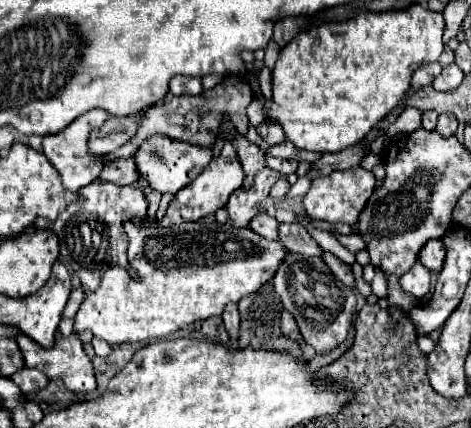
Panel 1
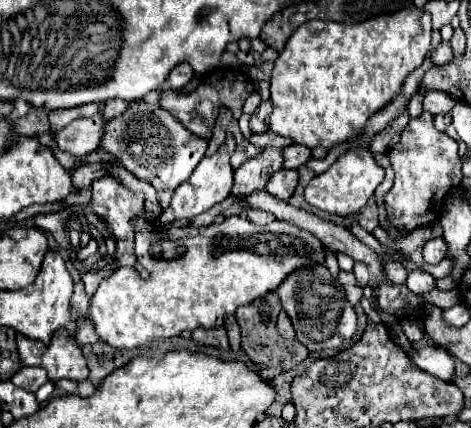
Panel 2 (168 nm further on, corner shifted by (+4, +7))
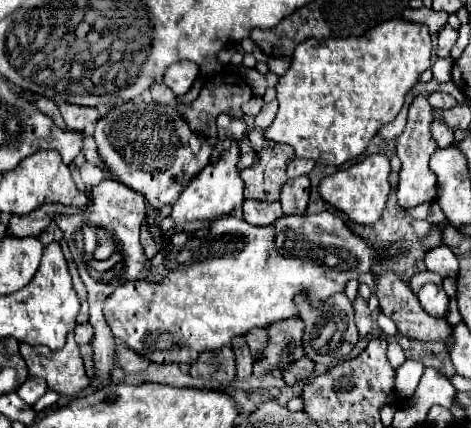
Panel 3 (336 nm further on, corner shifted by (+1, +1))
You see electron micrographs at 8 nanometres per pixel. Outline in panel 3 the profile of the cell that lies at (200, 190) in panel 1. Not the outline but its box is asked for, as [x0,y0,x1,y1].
[172,142,244,224]

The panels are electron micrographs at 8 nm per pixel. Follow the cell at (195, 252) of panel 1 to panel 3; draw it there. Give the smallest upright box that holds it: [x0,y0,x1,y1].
[104,212,406,364]

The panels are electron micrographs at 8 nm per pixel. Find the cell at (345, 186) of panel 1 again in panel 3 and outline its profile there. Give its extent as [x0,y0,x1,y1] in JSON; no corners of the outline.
[320,154,390,224]

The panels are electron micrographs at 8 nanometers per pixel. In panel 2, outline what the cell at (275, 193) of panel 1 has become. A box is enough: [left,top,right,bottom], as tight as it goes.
[267,170,297,200]

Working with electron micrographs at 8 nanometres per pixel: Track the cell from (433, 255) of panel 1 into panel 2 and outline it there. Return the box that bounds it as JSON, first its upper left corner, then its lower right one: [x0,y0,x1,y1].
[423,238,447,264]

